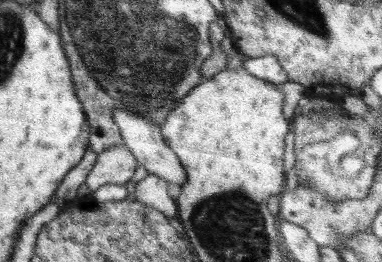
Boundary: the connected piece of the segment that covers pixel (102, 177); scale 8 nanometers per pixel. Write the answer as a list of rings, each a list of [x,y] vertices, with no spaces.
[[[117,144],[96,154],[95,166],[87,174],[85,185],[94,192],[107,184],[124,184],[131,180],[138,165],[127,146]]]

